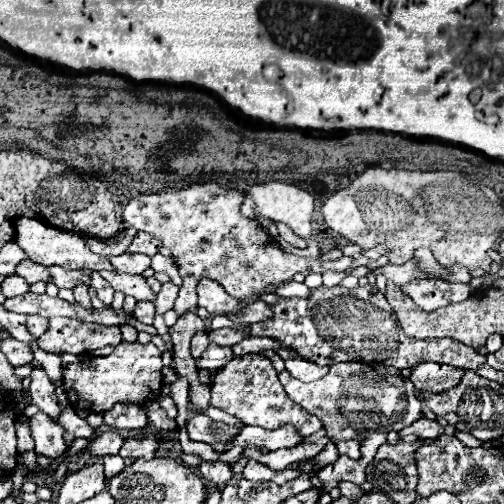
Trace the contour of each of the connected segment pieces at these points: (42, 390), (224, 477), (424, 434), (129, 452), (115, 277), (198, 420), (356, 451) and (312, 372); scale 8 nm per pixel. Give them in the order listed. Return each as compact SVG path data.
M38 366L32 368L32 372L30 372L28 394L30 394L34 406L38 406L42 412L46 412L52 420L58 418L60 404L58 404L58 400L54 396L54 384L46 376L46 372L42 368L38 368Z
M202 462L200 474L202 474L208 482L212 482L212 484L216 484L216 486L224 486L224 484L234 476L234 474L232 474L232 468L230 468L228 464L224 464L224 462Z
M420 418L410 426L402 429L399 432L400 436L406 436L409 434L416 435L419 439L434 439L440 434L448 434L453 436L455 428L453 426L441 427L435 420L427 418Z
M128 438L120 448L122 458L152 458L158 442L154 438Z
M100 272L102 278L114 288L120 290L128 296L134 296L136 300L150 300L156 302L156 294L152 292L152 288L148 286L144 276L134 276L134 274L120 274L120 272Z
M194 414L188 424L188 434L192 440L198 442L208 442L208 444L220 444L220 442L228 442L232 440L240 430L234 426L228 426L224 422L216 422L210 420L206 414Z
M356 440L336 442L336 446L338 446L338 452L340 452L340 454L346 454L346 456L350 456L350 458L354 458L354 460L360 458L360 446L358 446Z
M278 350L278 356L286 362L286 370L302 380L302 382L312 382L312 380L320 380L326 372L328 372L328 366L320 366L320 364L314 364L310 360L304 360L300 358L298 354L294 352L288 352L288 350Z

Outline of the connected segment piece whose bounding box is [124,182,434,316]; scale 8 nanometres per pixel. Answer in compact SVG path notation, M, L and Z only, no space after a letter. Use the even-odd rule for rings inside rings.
M204 182L204 184L192 184L176 192L142 194L138 198L132 198L124 208L124 220L130 226L156 236L166 248L170 248L172 258L182 276L182 286L174 302L174 310L180 316L196 306L196 280L202 278L218 280L224 286L224 290L238 300L256 300L270 286L278 286L282 282L292 280L296 272L302 272L306 276L310 272L324 274L328 270L334 270L334 272L348 272L358 278L366 278L370 272L374 272L376 276L384 274L386 280L394 282L396 286L402 286L414 278L434 276L420 272L414 260L402 266L390 264L384 268L368 268L368 266L354 268L352 266L354 258L350 256L342 256L336 262L320 262L288 254L280 246L276 246L268 230L264 230L256 220L244 218L240 214L242 198L244 196L238 190L220 188L216 182Z

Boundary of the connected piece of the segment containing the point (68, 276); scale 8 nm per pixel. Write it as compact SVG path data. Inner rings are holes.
M52 266L48 270L52 276L52 282L58 288L74 288L76 282L84 282L84 284L90 282L90 274L86 270L64 270L64 268L56 268L56 266Z

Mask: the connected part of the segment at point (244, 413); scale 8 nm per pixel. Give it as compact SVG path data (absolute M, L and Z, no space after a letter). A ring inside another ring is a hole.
M244 354L244 356L232 358L228 366L224 366L222 370L216 372L216 376L210 382L210 388L212 388L210 404L214 408L226 410L226 412L238 416L246 424L262 426L268 430L292 424L292 426L296 426L300 436L310 436L322 428L322 424L320 424L320 420L316 420L316 416L300 410L300 406L294 404L286 396L270 358L266 358L264 354Z

